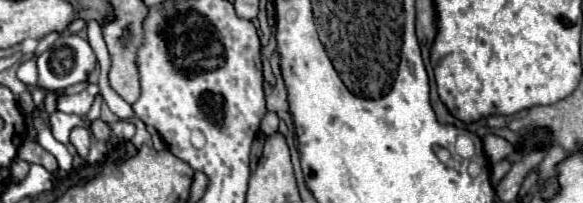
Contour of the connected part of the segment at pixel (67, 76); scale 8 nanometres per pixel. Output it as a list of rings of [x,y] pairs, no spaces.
[[[62,33],[56,43],[38,57],[38,87],[64,89],[88,79],[96,67],[96,55],[86,39]]]

